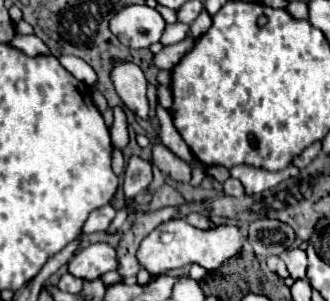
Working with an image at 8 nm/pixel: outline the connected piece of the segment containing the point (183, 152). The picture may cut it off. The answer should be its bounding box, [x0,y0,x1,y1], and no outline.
[156,100,194,163]

